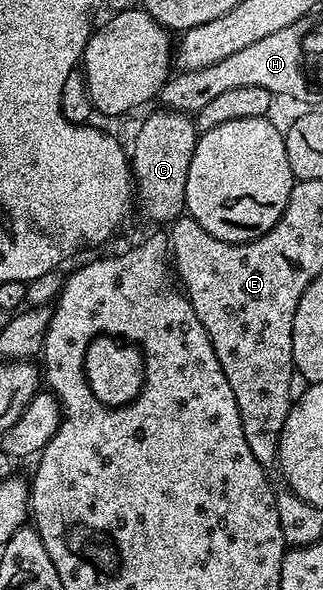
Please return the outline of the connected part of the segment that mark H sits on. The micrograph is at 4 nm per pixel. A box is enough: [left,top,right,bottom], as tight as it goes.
[159,21,307,112]

